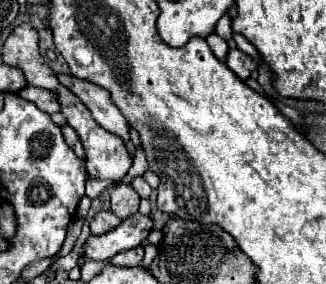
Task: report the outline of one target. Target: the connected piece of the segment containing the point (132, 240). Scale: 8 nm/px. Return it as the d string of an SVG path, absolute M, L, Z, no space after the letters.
M134 213L124 219L114 231L108 231L98 237L90 237L84 247L84 257L90 259L110 259L120 251L138 247L148 233L154 229L154 219L150 215Z

